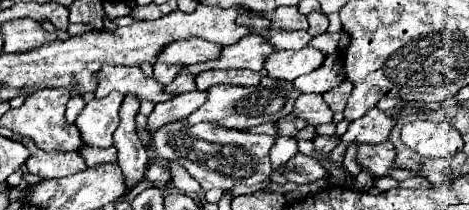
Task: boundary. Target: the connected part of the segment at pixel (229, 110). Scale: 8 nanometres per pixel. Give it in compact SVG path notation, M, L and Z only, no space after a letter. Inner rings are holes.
M261 78L261 82L257 86L245 86L245 88L243 86L231 86L231 84L211 86L207 90L205 104L187 116L187 126L195 126L199 122L215 122L215 124L225 126L225 128L249 130L253 126L259 126L263 122L275 122L275 120L283 118L285 114L289 114L297 96L299 96L299 92L295 88L291 88L291 82L279 82L279 80L271 80L271 78ZM269 96L281 98L281 110L271 108L271 104L265 106L265 100Z

